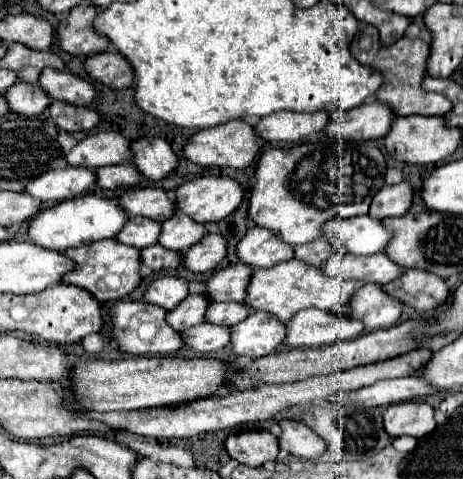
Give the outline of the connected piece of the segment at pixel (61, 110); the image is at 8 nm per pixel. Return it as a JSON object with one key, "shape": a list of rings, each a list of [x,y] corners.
{"shape":[[[52,101],[48,111],[50,111],[50,119],[56,123],[56,127],[64,129],[68,133],[90,131],[100,121],[100,115],[94,109],[64,105],[62,101]]]}

